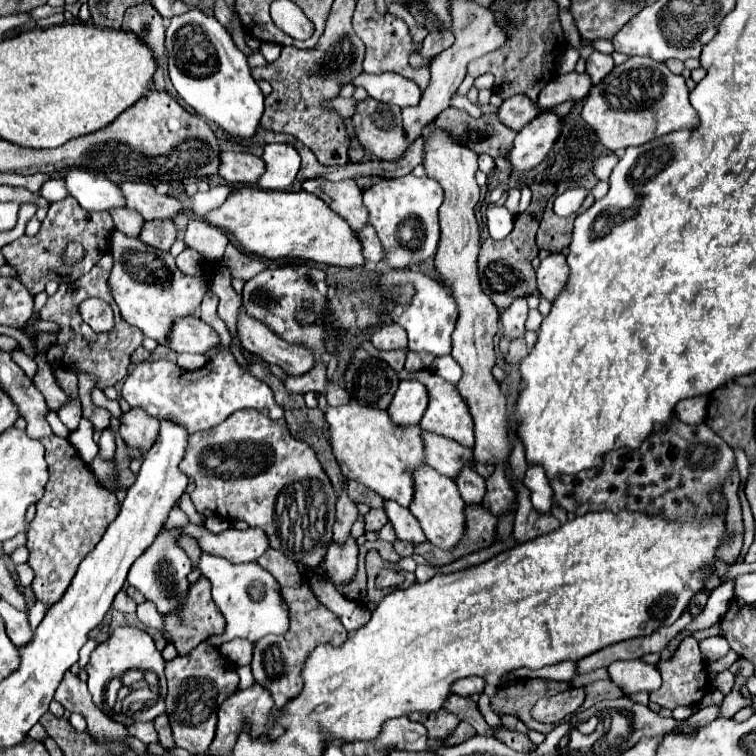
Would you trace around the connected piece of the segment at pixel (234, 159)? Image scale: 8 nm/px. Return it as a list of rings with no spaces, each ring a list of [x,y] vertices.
[[[222,151],[218,175],[228,183],[250,183],[256,185],[264,173],[264,161],[244,151]]]

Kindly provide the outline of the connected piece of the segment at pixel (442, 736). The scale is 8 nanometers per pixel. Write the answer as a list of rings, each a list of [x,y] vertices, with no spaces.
[[[436,711],[436,713],[410,713],[408,715],[412,721],[422,723],[428,729],[428,737],[436,739],[436,741],[446,741],[446,737],[452,733],[452,729],[456,729],[456,725],[460,723],[456,715],[448,713],[448,711]]]

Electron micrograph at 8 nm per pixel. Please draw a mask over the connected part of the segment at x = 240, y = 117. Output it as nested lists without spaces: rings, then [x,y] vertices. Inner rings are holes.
[[[198,9],[172,17],[166,29],[168,71],[178,95],[202,117],[242,139],[252,137],[262,117],[264,95],[250,75],[246,55],[234,45],[230,33]]]

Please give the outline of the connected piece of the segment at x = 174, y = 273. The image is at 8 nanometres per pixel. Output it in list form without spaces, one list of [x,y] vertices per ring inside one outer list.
[[[120,231],[112,233],[112,255],[114,269],[110,273],[110,289],[120,307],[122,317],[138,327],[146,337],[158,341],[158,345],[168,345],[168,335],[176,319],[192,315],[204,297],[206,283],[196,277],[180,273],[174,265],[174,257],[166,251],[152,249],[144,245],[140,239],[128,237]]]

